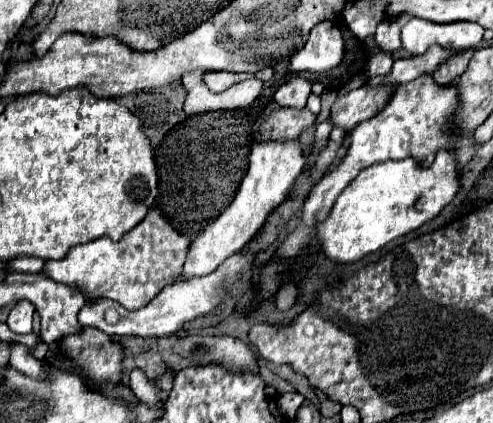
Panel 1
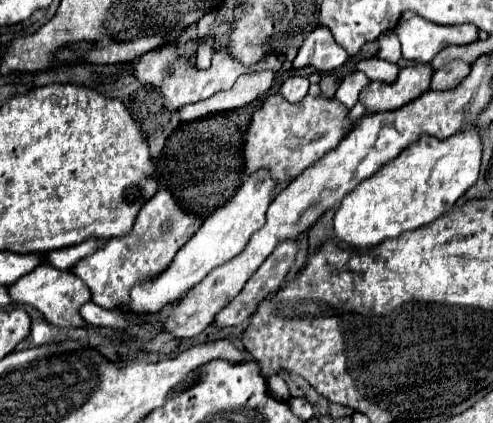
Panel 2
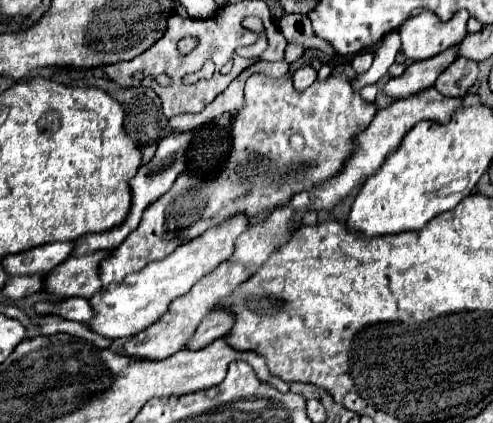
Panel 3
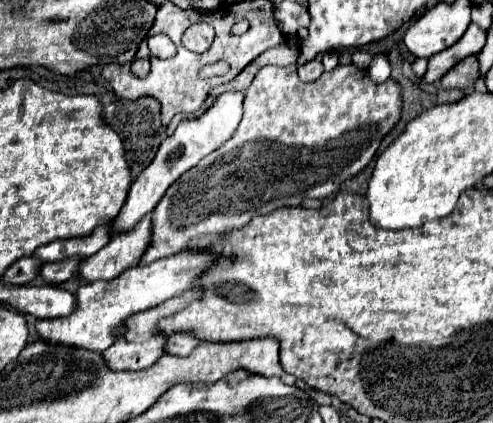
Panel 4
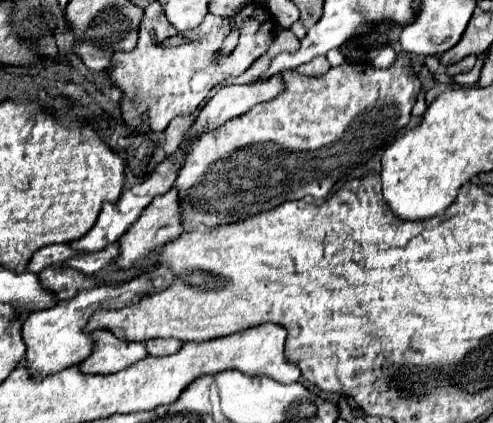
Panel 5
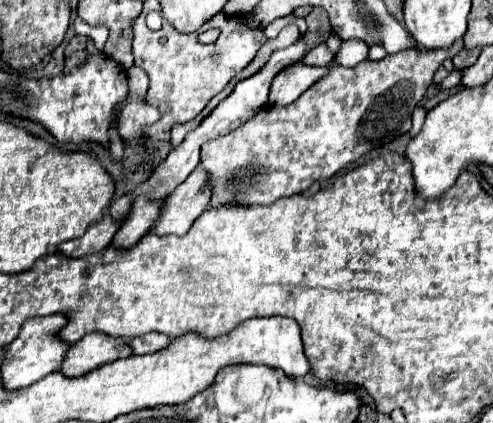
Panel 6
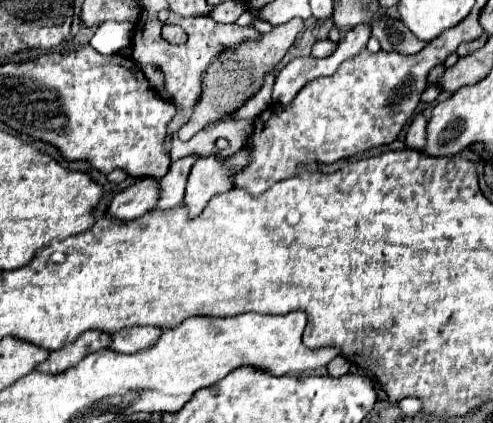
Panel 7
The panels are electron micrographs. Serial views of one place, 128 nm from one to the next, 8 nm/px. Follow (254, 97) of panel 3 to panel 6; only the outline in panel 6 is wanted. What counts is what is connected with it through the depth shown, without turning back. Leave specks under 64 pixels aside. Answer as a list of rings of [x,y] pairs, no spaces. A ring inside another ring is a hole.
[[[456,40],[456,44],[452,44],[452,48],[446,48],[444,52],[424,52],[424,50],[404,50],[404,52],[398,52],[398,54],[392,54],[392,56],[384,56],[382,60],[362,60],[358,66],[354,68],[344,68],[344,66],[334,66],[330,70],[328,76],[320,78],[314,86],[310,86],[300,98],[296,98],[292,104],[280,108],[280,106],[266,106],[262,108],[254,118],[250,118],[248,122],[244,122],[240,128],[236,128],[234,132],[226,134],[226,136],[220,136],[216,140],[210,140],[202,146],[202,160],[200,160],[200,166],[204,166],[210,176],[212,176],[212,200],[210,200],[210,206],[220,206],[220,204],[272,204],[274,200],[282,198],[282,196],[292,196],[292,194],[300,194],[304,192],[306,188],[310,188],[314,182],[326,182],[328,178],[332,178],[340,168],[348,166],[350,162],[358,160],[360,156],[364,156],[366,152],[374,150],[374,148],[380,148],[388,142],[392,142],[396,136],[402,136],[410,130],[410,118],[412,118],[412,110],[418,106],[418,102],[422,100],[422,96],[426,94],[426,88],[432,84],[432,76],[434,72],[442,66],[442,62],[446,58],[454,58],[460,50],[464,48],[464,40]]]

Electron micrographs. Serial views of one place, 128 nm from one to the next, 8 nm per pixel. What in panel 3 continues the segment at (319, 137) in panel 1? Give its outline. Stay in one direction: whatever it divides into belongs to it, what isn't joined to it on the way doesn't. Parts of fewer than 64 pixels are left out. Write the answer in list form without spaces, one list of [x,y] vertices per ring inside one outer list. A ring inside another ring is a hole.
[[[392,32],[382,40],[380,48],[376,50],[372,68],[366,74],[360,74],[354,78],[354,86],[360,90],[362,86],[366,86],[370,82],[378,82],[388,72],[388,68],[394,64],[398,50],[400,50],[400,36],[398,36],[398,32]]]

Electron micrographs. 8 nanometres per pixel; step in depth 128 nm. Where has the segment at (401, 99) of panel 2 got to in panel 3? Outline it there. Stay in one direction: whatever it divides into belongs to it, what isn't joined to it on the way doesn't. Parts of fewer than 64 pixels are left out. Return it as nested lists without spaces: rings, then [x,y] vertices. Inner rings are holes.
[[[448,48],[448,52],[442,52],[440,56],[434,56],[432,60],[420,60],[408,66],[408,70],[392,78],[386,86],[384,92],[392,98],[408,98],[416,92],[422,92],[430,86],[434,86],[436,78],[456,60],[456,48]]]

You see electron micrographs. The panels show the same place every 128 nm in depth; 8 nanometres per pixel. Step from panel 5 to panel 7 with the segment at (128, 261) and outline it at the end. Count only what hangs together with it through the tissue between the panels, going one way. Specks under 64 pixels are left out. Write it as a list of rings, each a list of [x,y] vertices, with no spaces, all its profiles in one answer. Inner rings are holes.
[[[242,146],[236,154],[228,158],[214,158],[214,156],[198,158],[198,162],[192,166],[192,172],[188,176],[188,186],[184,196],[190,216],[198,216],[206,208],[210,198],[214,198],[216,194],[234,188],[230,176],[242,172],[242,168],[248,166],[248,160],[250,160],[248,146]]]

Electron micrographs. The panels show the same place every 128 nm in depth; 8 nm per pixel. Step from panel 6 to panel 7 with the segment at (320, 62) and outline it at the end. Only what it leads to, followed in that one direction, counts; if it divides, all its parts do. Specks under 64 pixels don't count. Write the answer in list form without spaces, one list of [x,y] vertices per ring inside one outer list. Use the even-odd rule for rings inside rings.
[[[326,38],[326,40],[320,40],[320,42],[314,44],[312,56],[314,56],[314,58],[326,58],[326,56],[330,56],[334,50],[336,50],[336,42],[332,42],[332,40]]]

